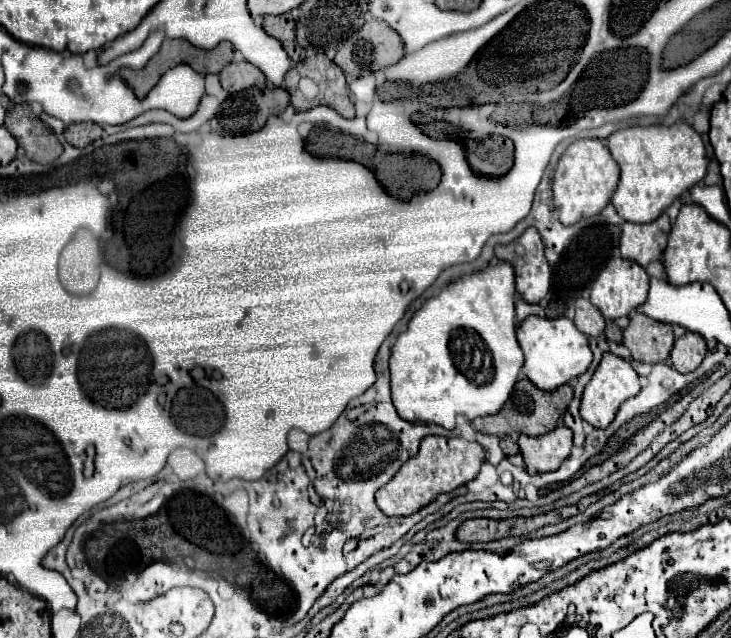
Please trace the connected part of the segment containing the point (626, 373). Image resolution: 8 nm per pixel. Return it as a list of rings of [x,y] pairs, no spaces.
[[[604,353],[594,377],[590,379],[590,383],[584,389],[580,415],[586,423],[590,423],[598,429],[606,429],[614,421],[616,411],[620,409],[620,405],[626,399],[638,395],[638,391],[640,391],[640,381],[638,381],[638,373],[632,369],[632,365],[628,361],[624,361],[622,357],[616,357],[612,353]]]

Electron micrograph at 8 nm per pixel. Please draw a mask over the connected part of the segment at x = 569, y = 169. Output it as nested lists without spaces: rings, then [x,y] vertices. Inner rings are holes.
[[[580,139],[572,143],[560,157],[552,181],[554,209],[558,213],[560,223],[574,225],[584,217],[598,215],[610,203],[618,179],[620,179],[620,167],[600,139]]]

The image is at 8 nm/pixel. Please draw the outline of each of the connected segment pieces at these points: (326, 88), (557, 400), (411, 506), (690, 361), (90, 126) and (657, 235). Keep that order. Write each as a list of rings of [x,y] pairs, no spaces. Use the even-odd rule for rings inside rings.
[[[318,53],[306,61],[300,61],[294,69],[288,71],[284,83],[286,83],[286,91],[290,93],[292,107],[296,111],[306,111],[318,105],[328,105],[336,109],[342,117],[348,117],[348,115],[356,117],[356,109],[354,109],[354,103],[350,101],[344,73],[324,53]],[[302,77],[310,77],[318,85],[318,95],[314,99],[306,99],[300,93],[298,81]]]
[[[520,379],[520,381],[516,381],[514,391],[510,395],[510,401],[502,407],[502,411],[496,413],[494,417],[474,419],[472,427],[478,433],[488,433],[488,435],[496,435],[496,437],[510,435],[510,433],[526,433],[530,437],[540,437],[540,435],[556,429],[558,419],[566,413],[570,401],[572,401],[572,387],[570,385],[562,385],[560,389],[548,393],[548,391],[534,387],[532,381]]]
[[[424,437],[418,457],[406,461],[406,465],[402,465],[394,479],[378,489],[376,503],[388,517],[408,517],[430,505],[440,493],[450,493],[456,487],[472,481],[478,475],[484,459],[484,449],[476,441],[466,441],[460,437]]]
[[[686,333],[680,339],[676,339],[670,353],[670,361],[672,361],[670,365],[678,373],[690,373],[702,363],[706,351],[708,351],[706,341],[698,337],[698,333]]]
[[[70,123],[64,129],[64,137],[70,145],[82,149],[82,147],[86,147],[92,141],[102,137],[102,127],[96,123]]]
[[[662,213],[658,221],[652,221],[650,225],[624,223],[620,239],[622,257],[636,261],[642,267],[646,267],[650,261],[660,259],[666,249],[670,229],[672,225],[666,213]]]

